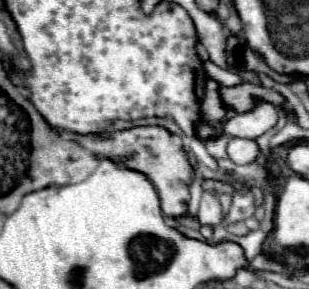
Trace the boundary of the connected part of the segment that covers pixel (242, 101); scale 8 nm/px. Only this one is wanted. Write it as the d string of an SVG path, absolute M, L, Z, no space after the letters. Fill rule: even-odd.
M240 84L240 86L232 86L232 88L218 88L218 94L220 94L220 100L226 102L226 108L228 110L234 110L234 112L244 112L244 110L250 110L252 108L252 98L268 98L268 102L280 106L284 104L284 98L274 92L272 88L264 88L264 86L254 86L254 84Z

